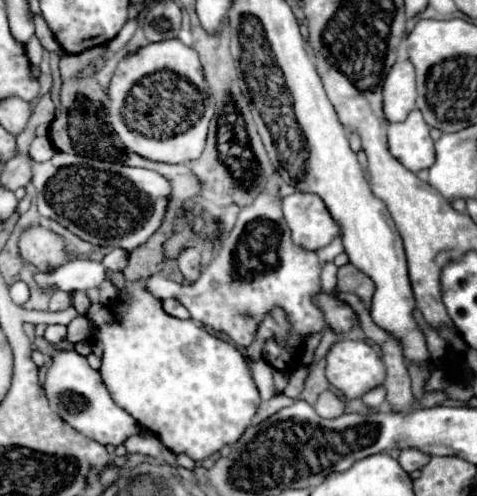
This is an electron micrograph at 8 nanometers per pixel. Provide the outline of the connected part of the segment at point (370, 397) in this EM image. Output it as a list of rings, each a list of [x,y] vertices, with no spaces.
[[[379,385],[379,387],[371,389],[371,391],[367,391],[363,395],[363,401],[369,407],[369,411],[379,411],[383,407],[383,401],[385,401],[385,387]]]

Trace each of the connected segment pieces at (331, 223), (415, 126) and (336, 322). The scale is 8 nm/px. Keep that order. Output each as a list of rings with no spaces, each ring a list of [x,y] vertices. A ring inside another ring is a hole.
[[[297,191],[285,197],[283,213],[293,233],[293,241],[303,249],[317,251],[339,235],[339,225],[335,225],[335,219],[327,213],[323,199],[315,197],[315,193]]]
[[[413,109],[401,123],[389,123],[389,151],[409,171],[417,173],[435,163],[435,147],[419,109]]]
[[[319,293],[315,295],[315,303],[323,309],[327,325],[333,331],[351,331],[355,323],[355,311],[349,305],[341,305],[333,295]]]

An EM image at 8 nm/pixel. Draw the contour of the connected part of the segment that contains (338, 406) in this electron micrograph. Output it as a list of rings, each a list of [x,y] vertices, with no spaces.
[[[323,391],[315,403],[315,411],[325,419],[335,419],[345,413],[345,403],[333,391]]]

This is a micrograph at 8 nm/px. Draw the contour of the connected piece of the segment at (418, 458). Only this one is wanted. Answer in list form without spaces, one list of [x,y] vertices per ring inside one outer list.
[[[403,449],[401,455],[399,455],[399,465],[407,471],[407,473],[413,473],[415,469],[421,469],[429,463],[429,455],[427,453],[421,453],[417,449]]]

